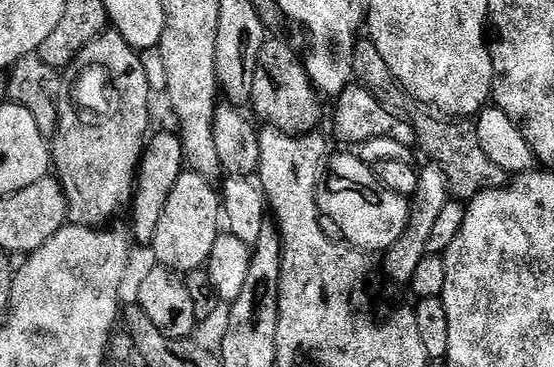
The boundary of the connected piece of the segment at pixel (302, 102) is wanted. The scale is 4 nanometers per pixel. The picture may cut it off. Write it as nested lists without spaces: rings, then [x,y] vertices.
[[[265,42],[256,59],[250,100],[250,106],[255,107],[256,113],[267,122],[264,124],[283,135],[298,137],[312,134],[323,115],[318,98],[320,96],[307,75],[304,60],[295,56],[294,49],[287,43]]]

